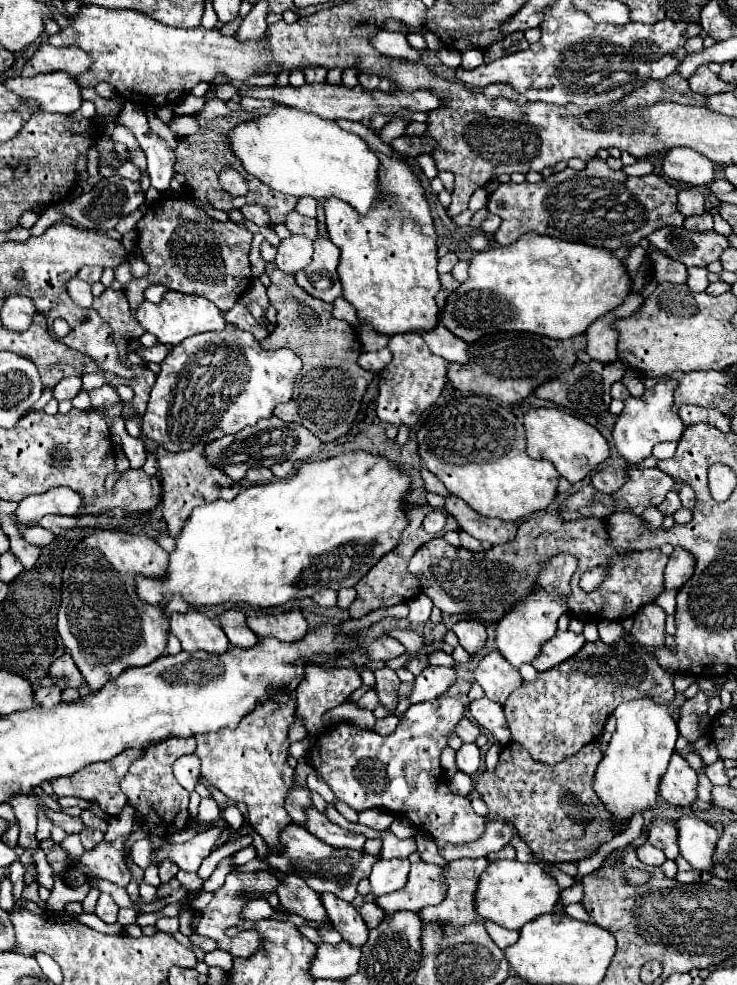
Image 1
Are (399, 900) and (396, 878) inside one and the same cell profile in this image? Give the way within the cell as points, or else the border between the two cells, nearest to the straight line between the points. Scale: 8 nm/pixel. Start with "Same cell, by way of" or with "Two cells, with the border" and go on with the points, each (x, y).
Two cells, with the border (378, 897), (394, 893), (394, 891), (404, 889), (406, 883), (408, 882), (408, 875), (411, 869), (411, 865)

